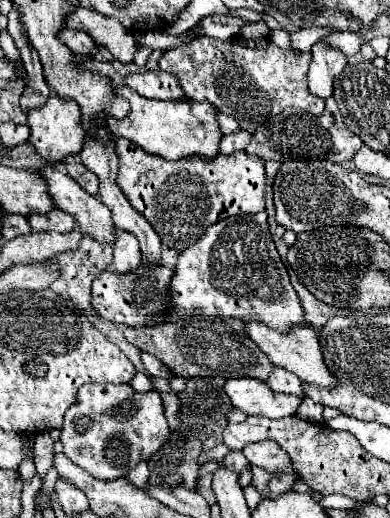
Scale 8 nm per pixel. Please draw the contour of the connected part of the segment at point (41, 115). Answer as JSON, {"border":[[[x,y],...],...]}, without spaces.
{"border":[[[51,95],[45,105],[27,113],[27,125],[31,129],[29,143],[35,145],[37,153],[49,161],[63,161],[65,157],[79,153],[83,147],[85,133],[81,127],[81,109],[77,109],[77,103],[71,99]]]}

